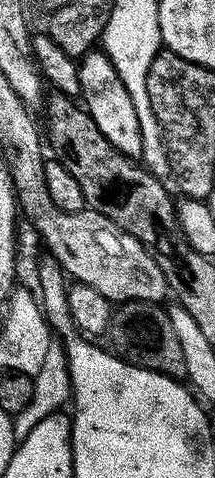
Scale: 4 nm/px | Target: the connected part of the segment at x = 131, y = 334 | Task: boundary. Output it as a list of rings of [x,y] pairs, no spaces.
[[[155,302],[119,303],[111,311],[111,336],[111,349],[125,362],[177,380],[187,379],[182,340],[178,340],[178,336],[174,333],[174,324],[170,324],[170,316],[163,305]]]

